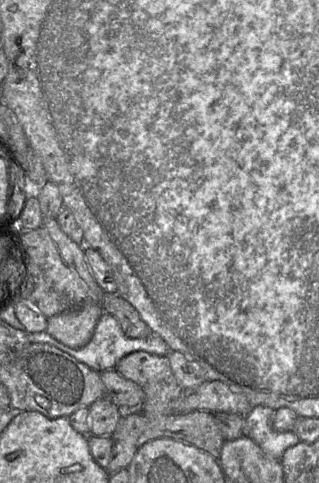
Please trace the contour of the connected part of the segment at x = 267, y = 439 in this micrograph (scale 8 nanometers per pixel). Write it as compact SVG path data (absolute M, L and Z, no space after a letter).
M266 406L252 407L245 417L245 436L252 439L263 452L280 460L285 450L300 440L293 431L277 432L272 428L273 412Z

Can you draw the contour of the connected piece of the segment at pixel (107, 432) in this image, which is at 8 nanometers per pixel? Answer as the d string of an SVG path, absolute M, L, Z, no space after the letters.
M108 396L98 399L88 407L89 434L111 436L121 416L122 409Z

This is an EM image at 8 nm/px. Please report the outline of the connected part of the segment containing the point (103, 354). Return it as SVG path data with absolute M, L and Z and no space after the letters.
M104 312L101 318L98 320L91 340L82 348L70 348L69 346L66 346L65 344L53 338L46 331L28 333L28 341L30 343L42 342L54 346L55 348L71 355L79 362L87 365L90 369L99 373L114 369L115 365L122 357L132 352L145 351L156 355L167 355L170 351L166 342L157 334L151 334L147 338L128 337L121 329L116 318L106 312Z

